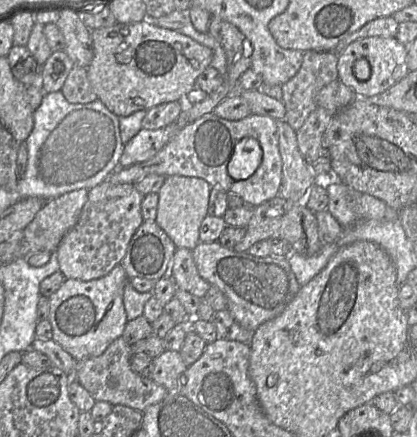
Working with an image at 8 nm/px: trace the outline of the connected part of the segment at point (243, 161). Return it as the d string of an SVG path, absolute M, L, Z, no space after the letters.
M252 137L241 139L234 147L228 163L229 175L235 180L249 178L260 166L263 151L259 142Z

